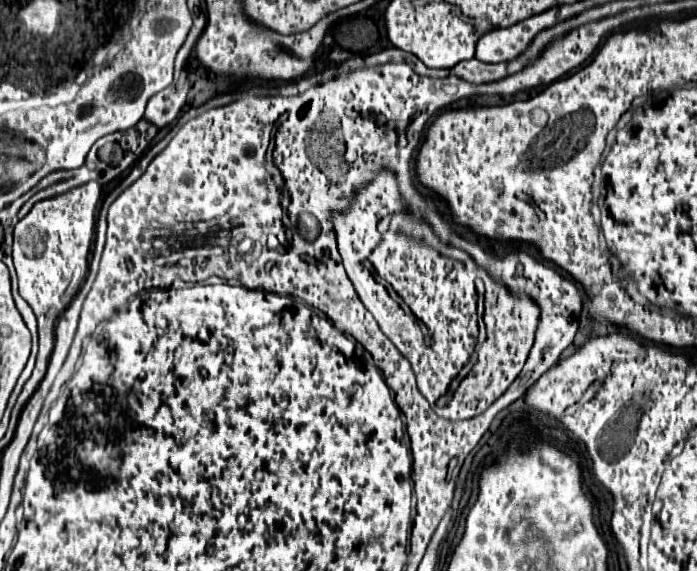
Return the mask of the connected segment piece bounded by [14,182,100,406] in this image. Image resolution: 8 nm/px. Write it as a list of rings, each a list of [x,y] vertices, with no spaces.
[[[88,182],[54,198],[36,202],[32,210],[14,228],[14,268],[18,272],[20,296],[32,306],[38,318],[40,350],[36,356],[36,370],[26,382],[16,406],[22,406],[44,376],[44,368],[54,348],[54,324],[58,316],[76,296],[88,272],[88,252],[96,230],[96,206],[100,200],[100,184]]]

